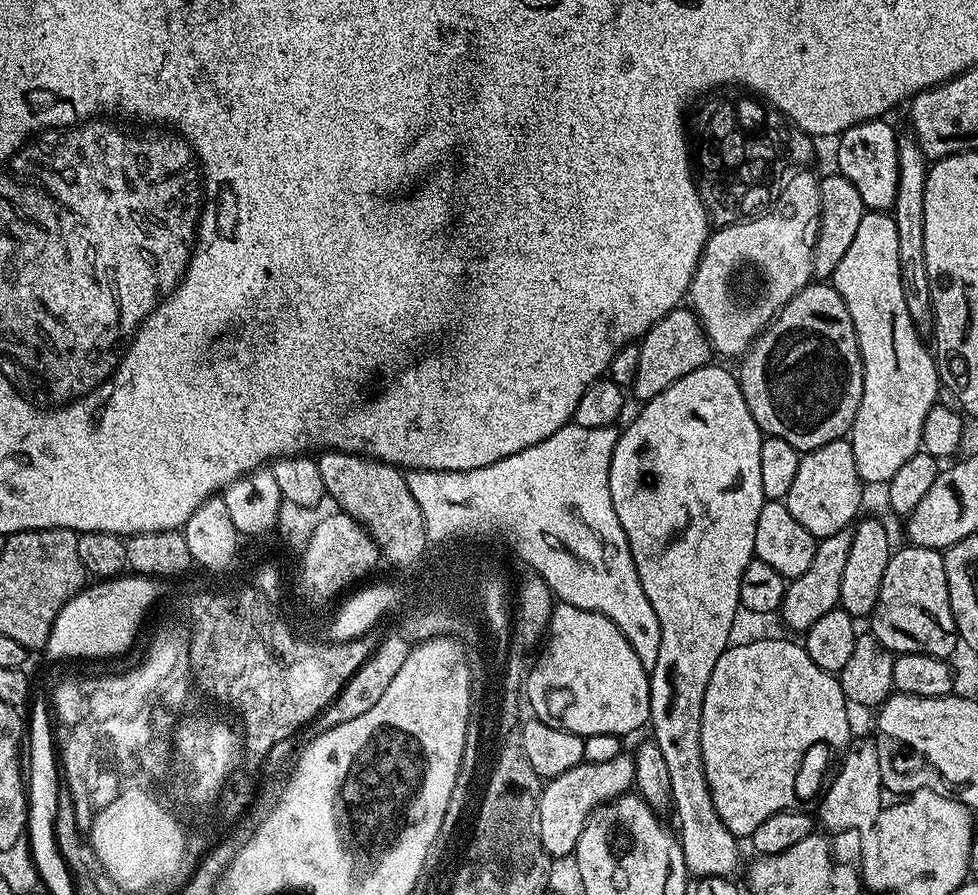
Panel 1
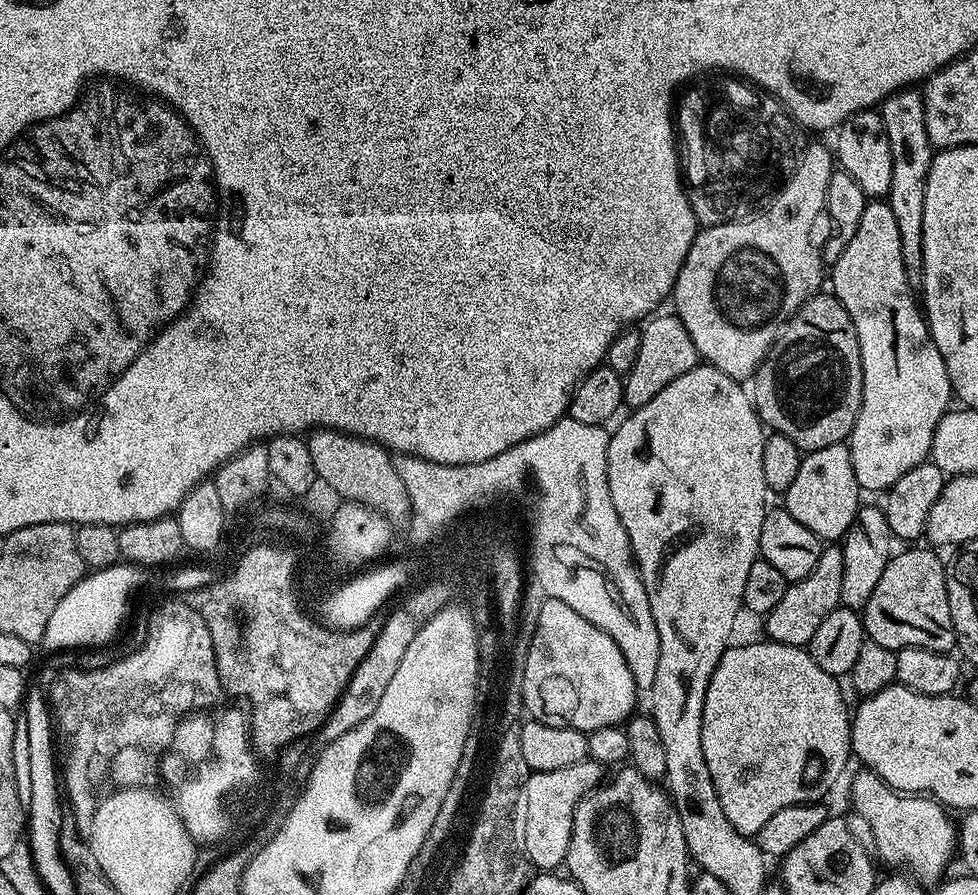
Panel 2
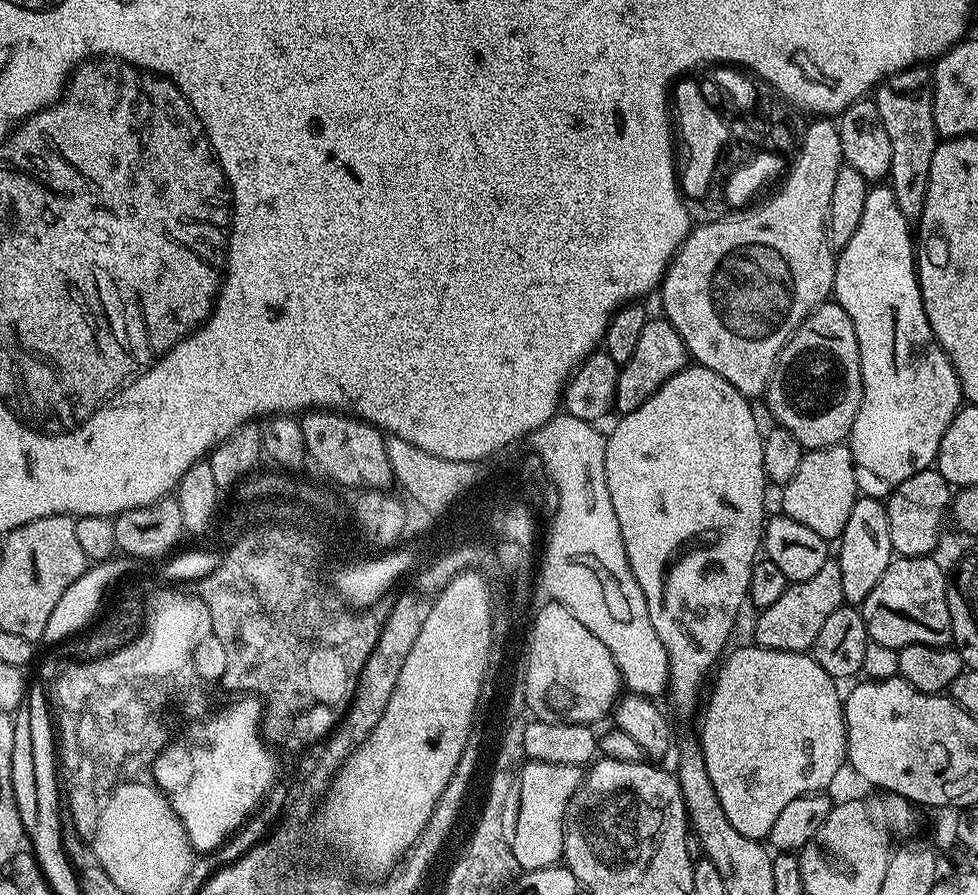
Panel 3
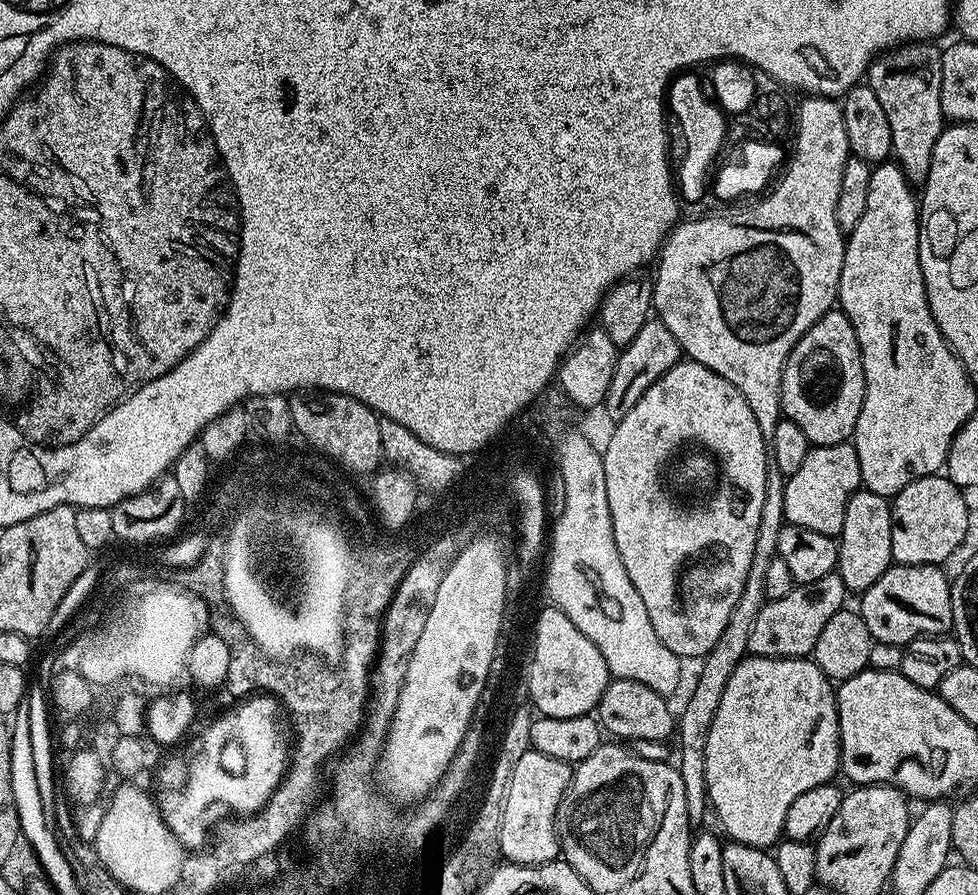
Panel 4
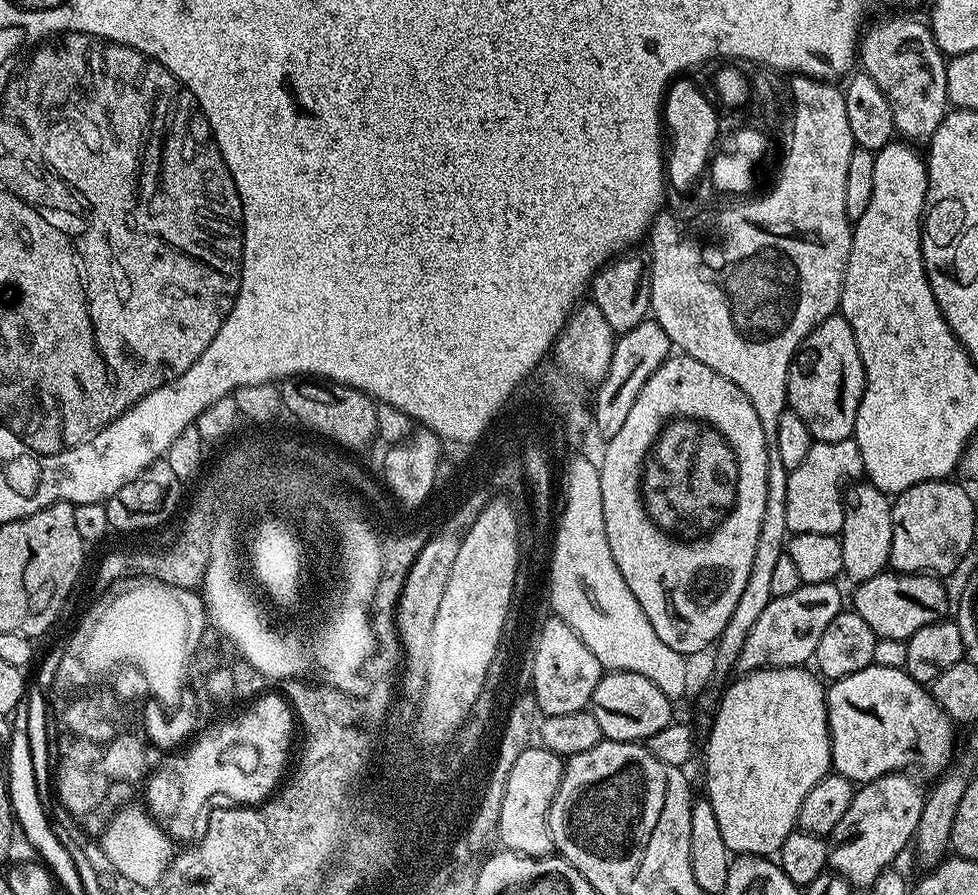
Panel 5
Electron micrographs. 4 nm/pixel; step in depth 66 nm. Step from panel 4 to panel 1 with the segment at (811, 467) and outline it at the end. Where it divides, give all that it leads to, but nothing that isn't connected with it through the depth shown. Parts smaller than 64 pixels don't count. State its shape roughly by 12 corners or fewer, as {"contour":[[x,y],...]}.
{"contour":[[851,439],[801,455],[786,503],[812,536],[861,515]]}

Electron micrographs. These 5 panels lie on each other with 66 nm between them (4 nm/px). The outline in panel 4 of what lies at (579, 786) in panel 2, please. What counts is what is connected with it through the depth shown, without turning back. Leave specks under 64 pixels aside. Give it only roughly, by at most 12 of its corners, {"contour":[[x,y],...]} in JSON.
{"contour":[[529,750],[504,799],[500,854],[531,866],[561,855],[558,806],[573,765]]}

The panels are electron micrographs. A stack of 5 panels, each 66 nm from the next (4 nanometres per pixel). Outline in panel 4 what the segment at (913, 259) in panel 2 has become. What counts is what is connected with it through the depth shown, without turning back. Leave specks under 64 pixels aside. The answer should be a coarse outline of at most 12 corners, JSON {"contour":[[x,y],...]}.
{"contour":[[941,49],[881,52],[866,73],[913,186],[943,134]]}

